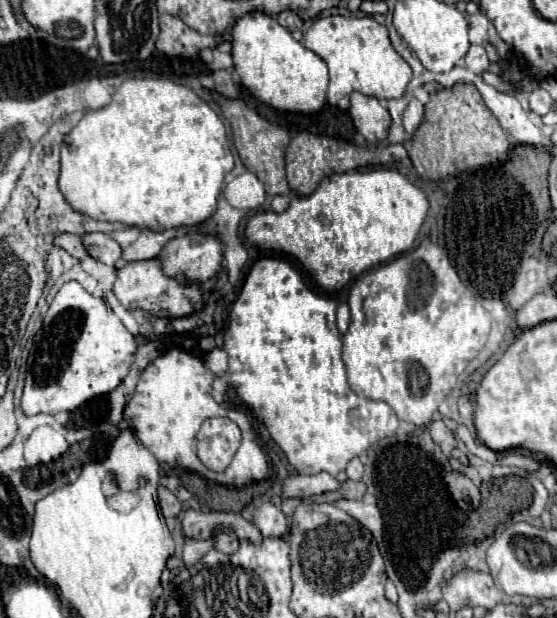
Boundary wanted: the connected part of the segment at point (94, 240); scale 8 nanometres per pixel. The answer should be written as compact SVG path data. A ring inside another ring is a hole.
M87 233L83 237L83 245L93 259L97 259L109 267L115 267L117 261L121 259L121 253L123 253L119 243L105 233Z

